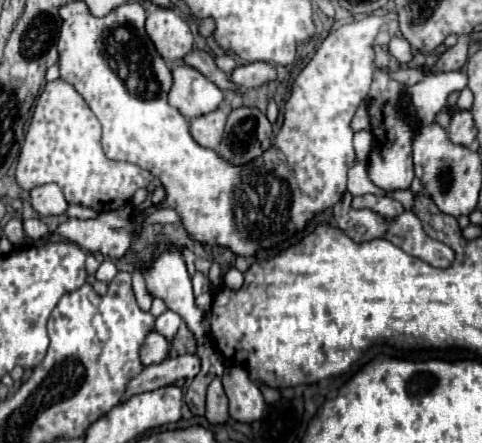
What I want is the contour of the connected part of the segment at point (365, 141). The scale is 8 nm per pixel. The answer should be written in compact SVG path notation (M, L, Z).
M358 131L354 135L354 151L356 151L358 161L362 161L362 163L368 161L368 155L372 151L372 139L374 137L370 135L370 131Z

